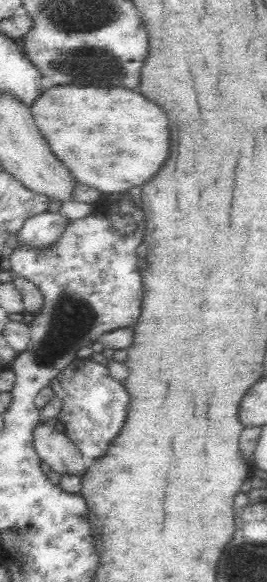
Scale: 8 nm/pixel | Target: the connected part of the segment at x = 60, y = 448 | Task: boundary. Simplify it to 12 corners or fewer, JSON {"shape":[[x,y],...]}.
{"shape":[[45,423],[34,448],[51,471],[86,478],[93,464],[63,432]]}

